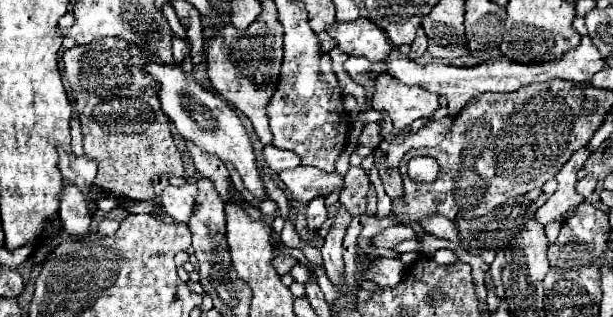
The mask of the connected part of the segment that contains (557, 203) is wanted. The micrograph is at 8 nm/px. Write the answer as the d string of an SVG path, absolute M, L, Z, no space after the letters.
M583 147L571 155L567 165L557 173L559 187L557 191L535 211L535 221L541 221L541 225L547 225L549 221L559 221L565 219L571 207L577 207L583 197L575 193L575 183L577 183L577 171L583 167L585 159L589 157L589 149Z

